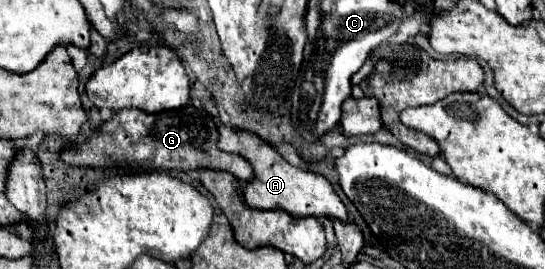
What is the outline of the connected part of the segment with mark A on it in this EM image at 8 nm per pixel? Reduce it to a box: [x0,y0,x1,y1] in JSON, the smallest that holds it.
[217,124,347,220]

